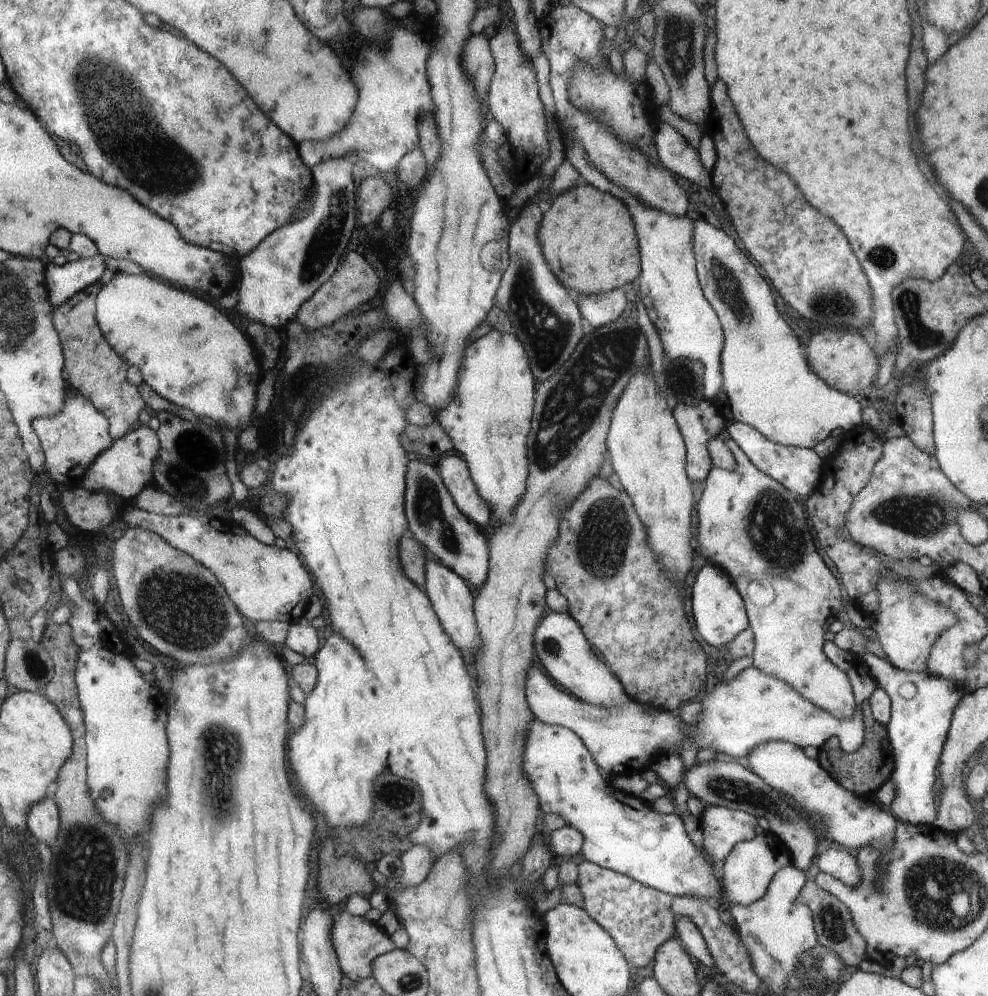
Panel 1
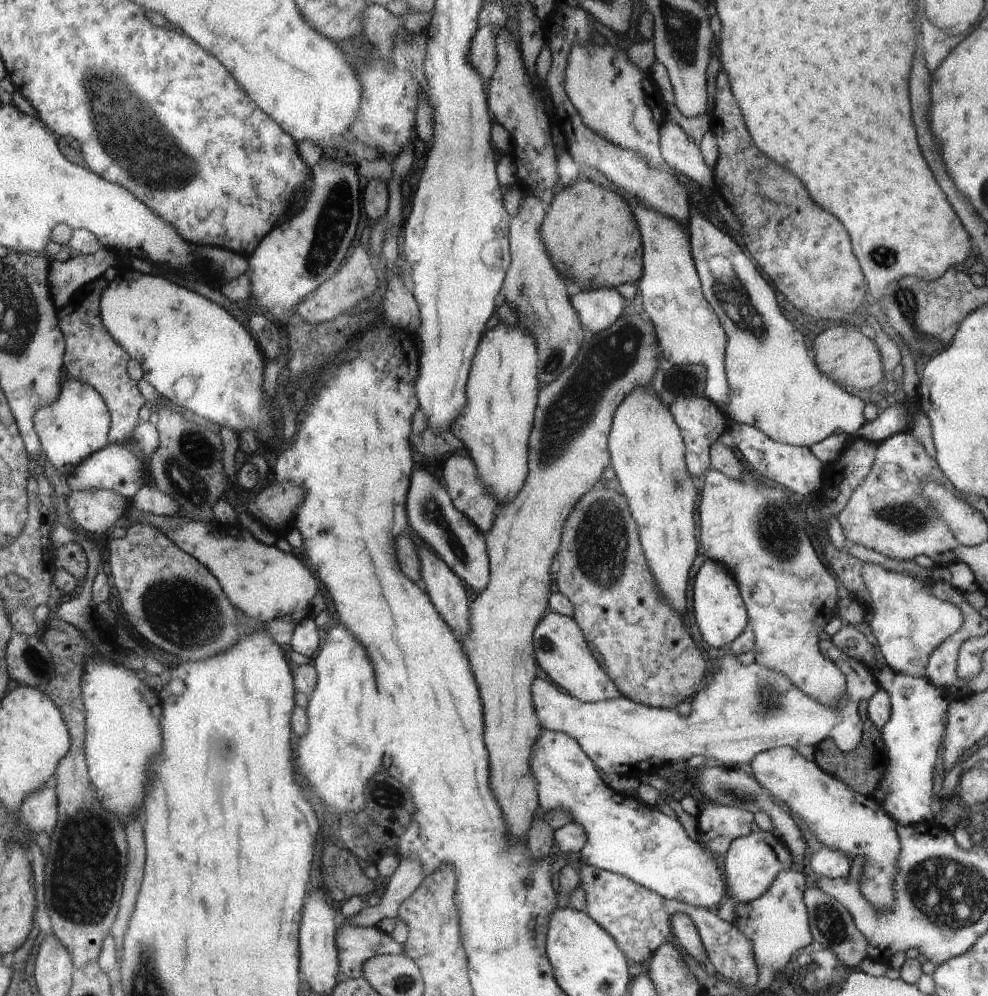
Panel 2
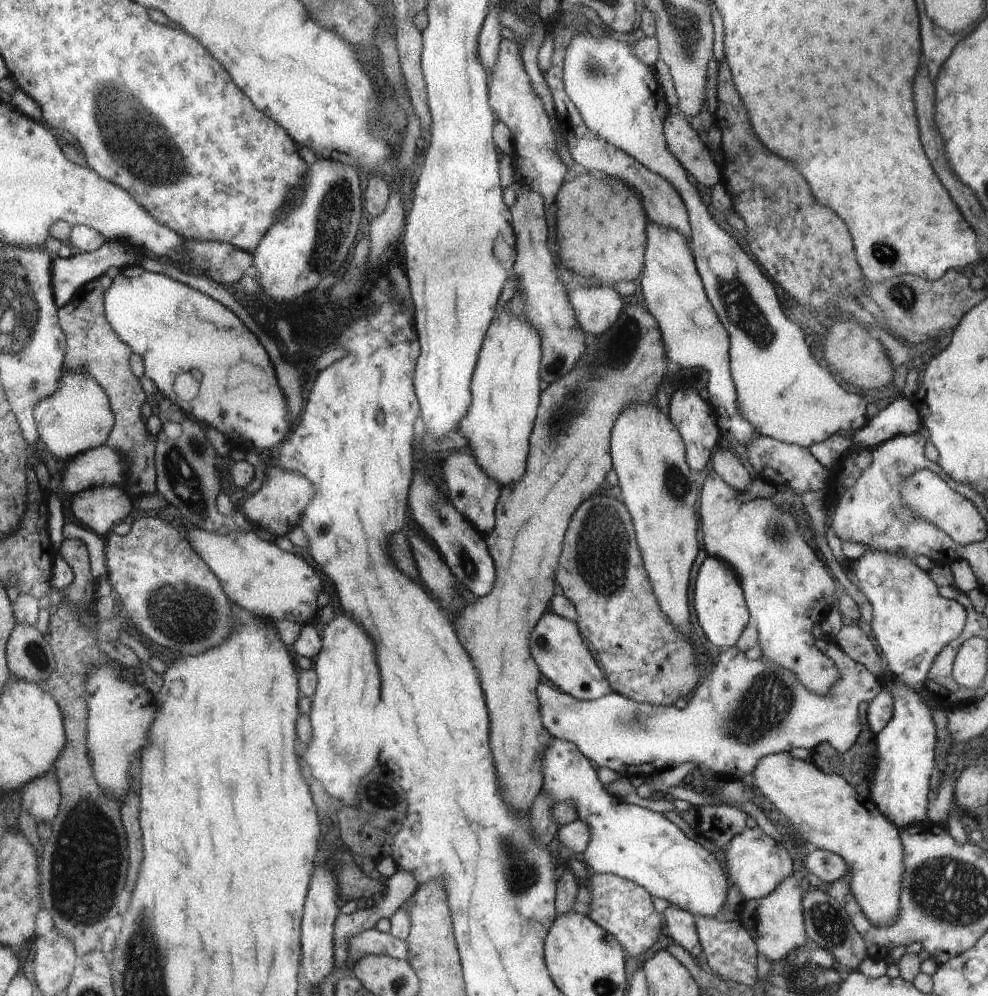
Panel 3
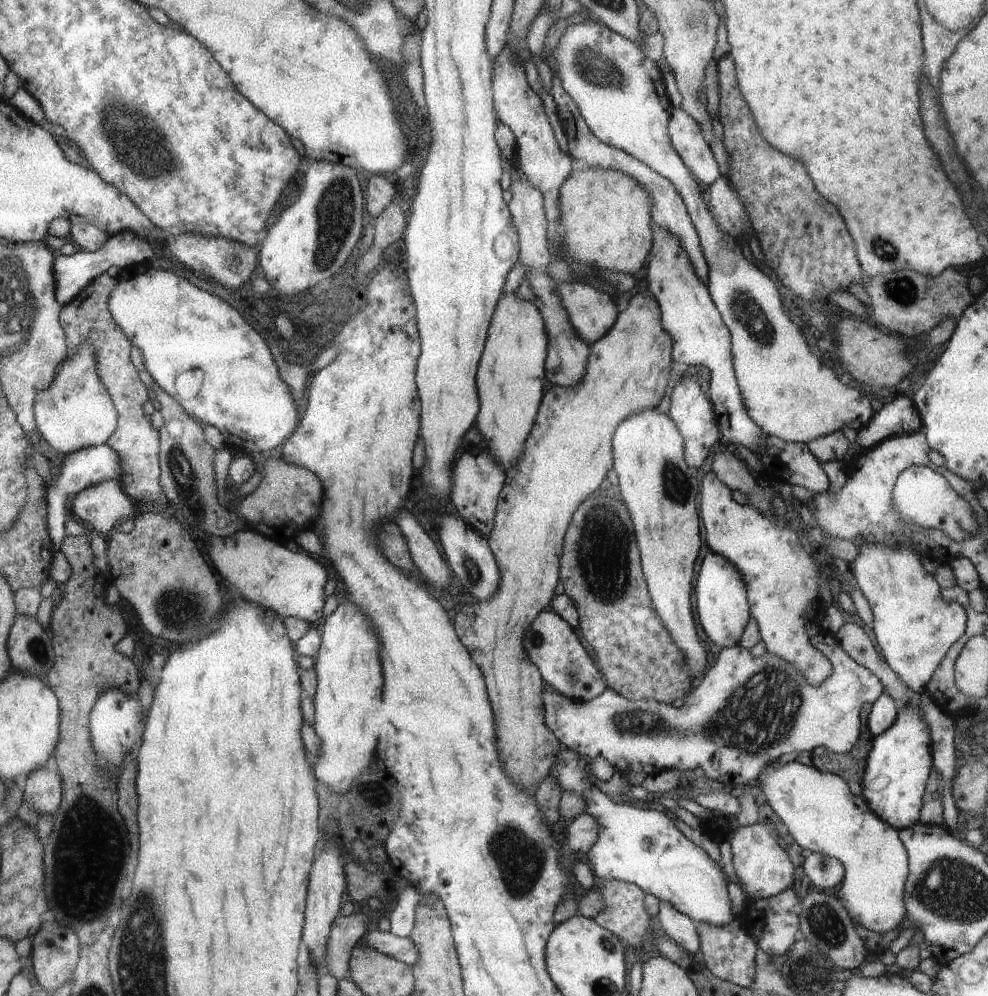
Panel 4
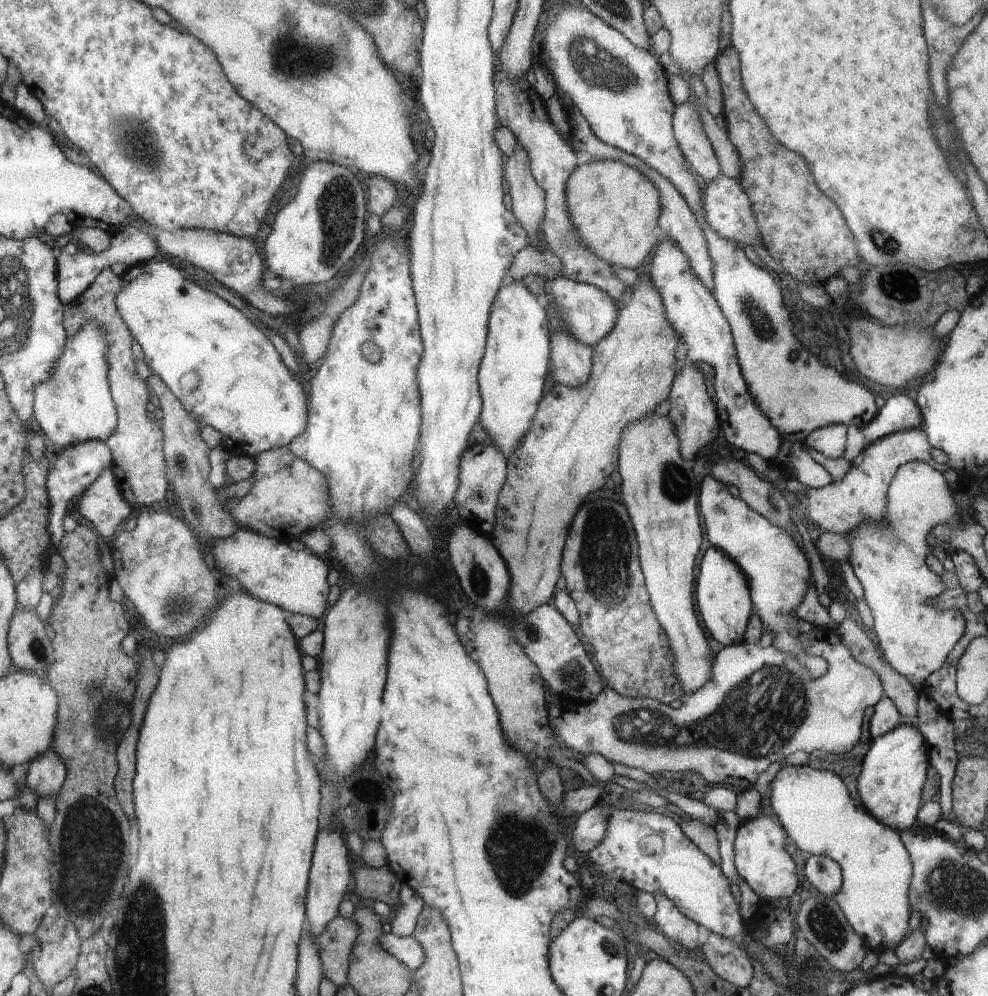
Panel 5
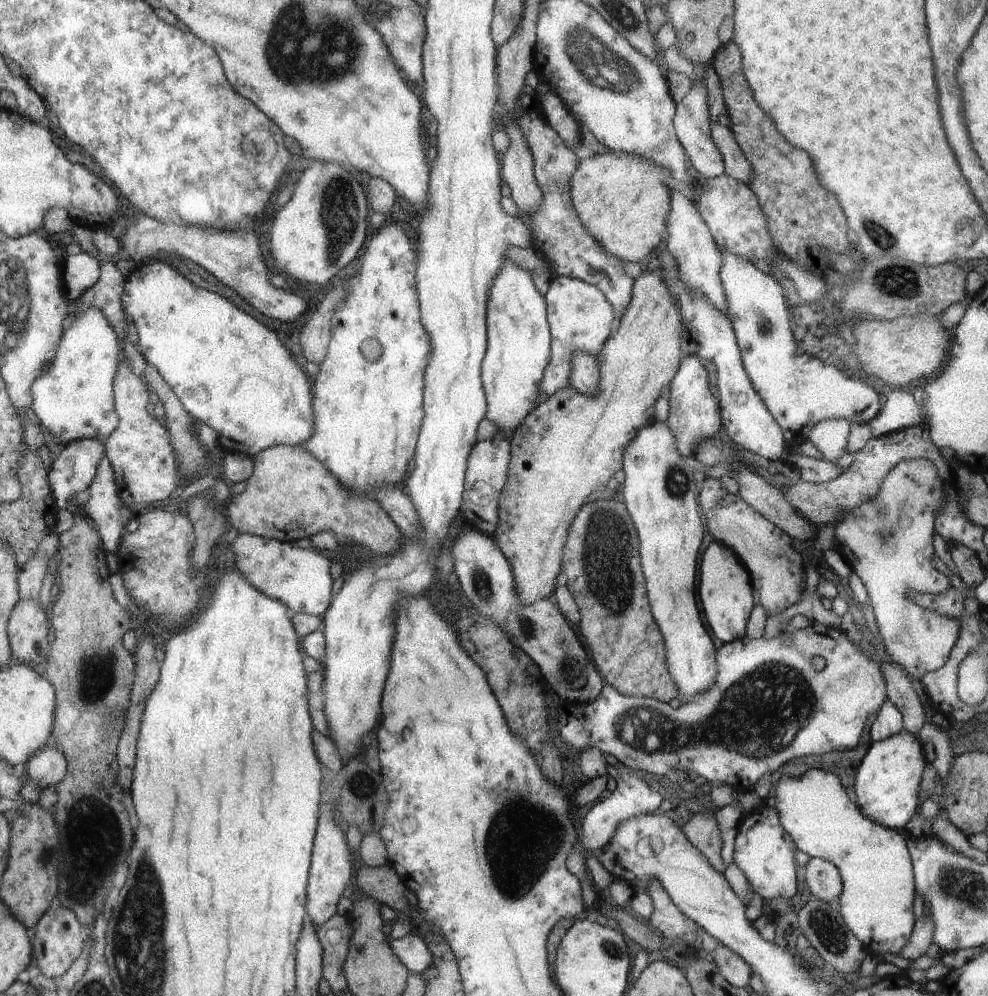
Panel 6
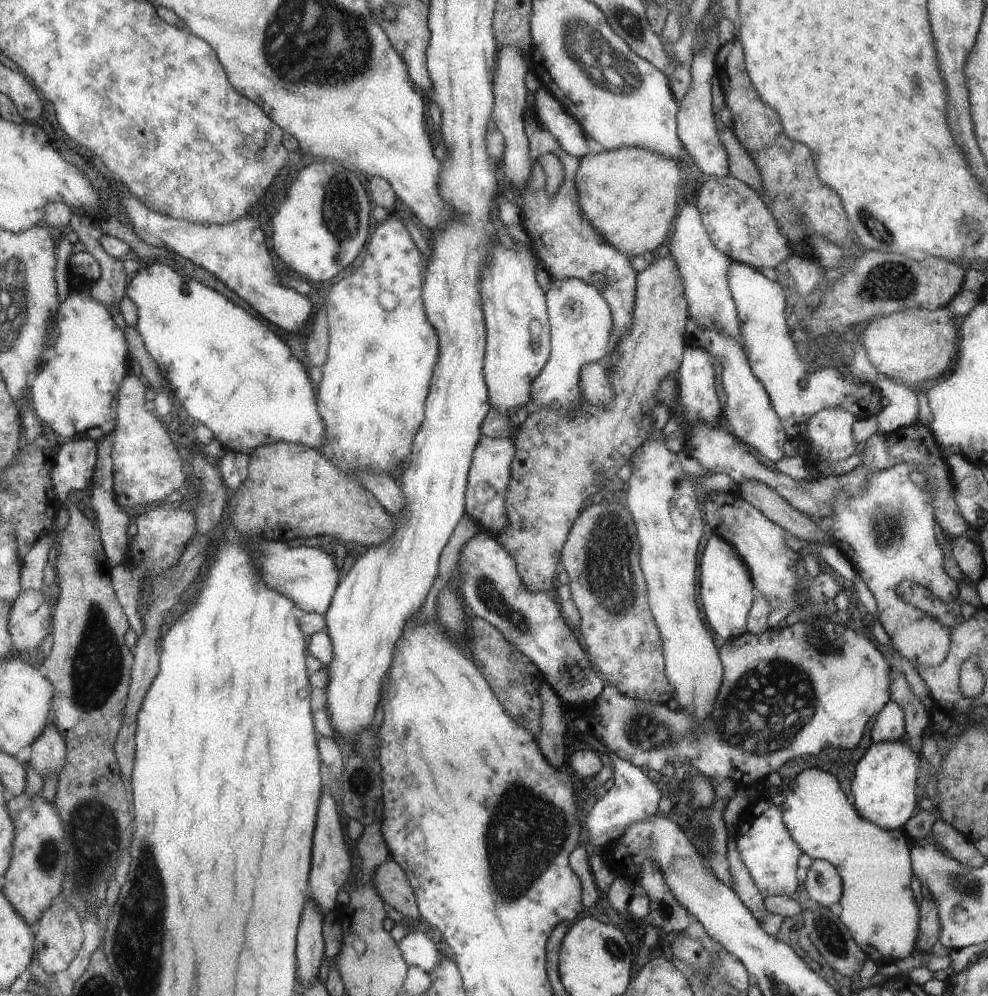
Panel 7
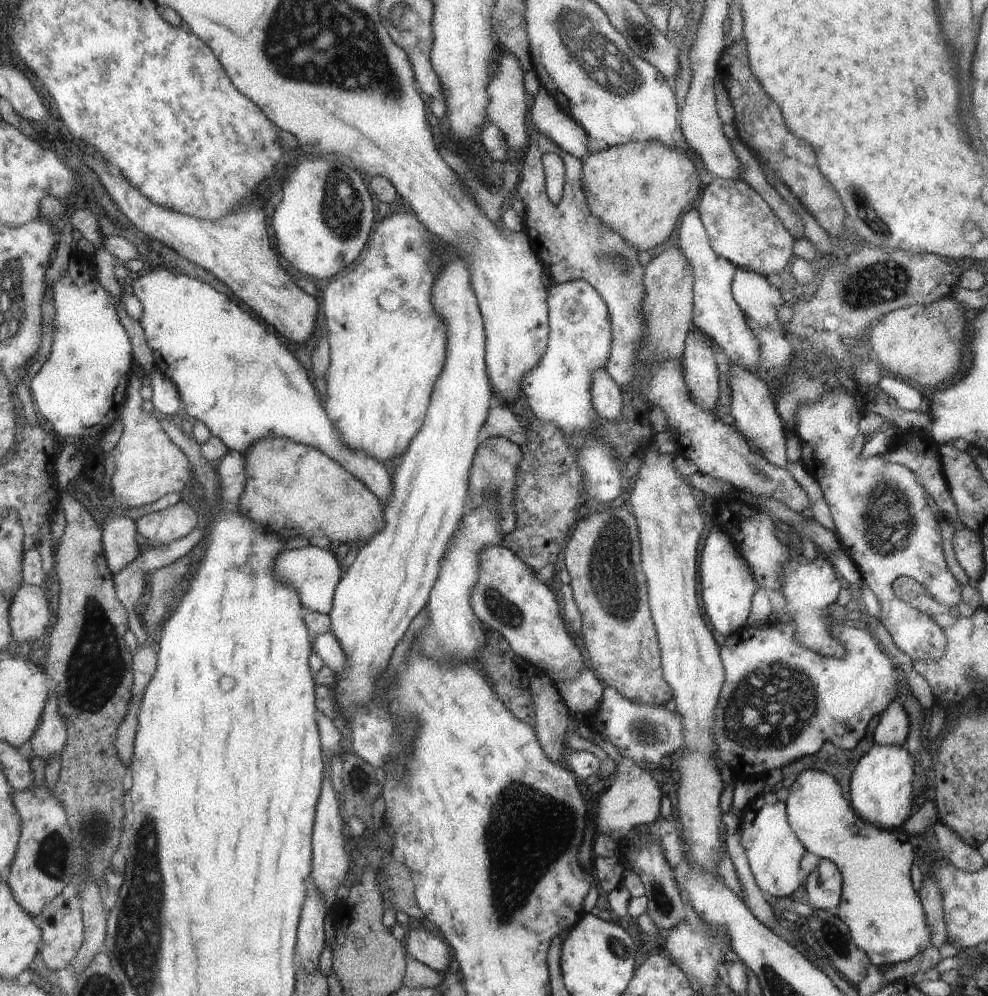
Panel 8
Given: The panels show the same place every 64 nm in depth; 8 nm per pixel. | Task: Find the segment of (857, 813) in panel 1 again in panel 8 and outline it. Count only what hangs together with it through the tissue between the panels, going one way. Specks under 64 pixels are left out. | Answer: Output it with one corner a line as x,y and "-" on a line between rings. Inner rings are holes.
803,770
783,793
792,832
807,852
834,862
842,875
842,900
838,918
848,927
850,938
876,966
910,960
932,945
930,926
912,890
910,868
913,851
909,835
901,828
884,830
863,821
844,800
836,780
818,770

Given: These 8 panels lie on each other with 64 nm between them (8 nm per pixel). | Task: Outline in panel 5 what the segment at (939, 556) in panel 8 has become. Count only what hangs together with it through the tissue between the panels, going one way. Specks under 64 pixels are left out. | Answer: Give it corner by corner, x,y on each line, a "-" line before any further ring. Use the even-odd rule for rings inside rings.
842,424
826,426
812,432
805,442
807,447
826,458
840,458
844,456
844,450
846,450
846,440
848,440
846,430
847,426
842,426
-
907,462
898,468
888,486
886,512
882,520
862,522
858,528
845,535
850,544
848,563
862,584
866,604
874,616
873,630
876,632
878,649
884,654
886,662
919,692
925,691
926,678
940,670
966,630
966,622
960,612
938,612
936,608
926,604
930,598
940,596
947,589
941,576
932,572
926,565
926,556
931,551
927,536
930,530
938,525
959,526
962,530
963,519
962,514
959,514
958,503
941,472
927,462

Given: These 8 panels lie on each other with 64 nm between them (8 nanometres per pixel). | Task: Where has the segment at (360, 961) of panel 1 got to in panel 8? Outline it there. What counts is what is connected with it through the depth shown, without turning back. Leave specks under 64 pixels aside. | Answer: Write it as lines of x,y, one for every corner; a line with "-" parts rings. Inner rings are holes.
413,928
408,932
403,945
410,958
432,968
434,972
449,970
455,964
445,939
426,930

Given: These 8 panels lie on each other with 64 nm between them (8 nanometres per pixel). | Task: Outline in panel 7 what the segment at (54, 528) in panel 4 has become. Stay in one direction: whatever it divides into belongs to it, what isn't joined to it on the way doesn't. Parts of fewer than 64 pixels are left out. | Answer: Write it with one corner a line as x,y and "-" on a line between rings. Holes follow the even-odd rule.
74,439
56,451
50,480
54,494
61,504
64,504
70,491
83,490
90,486
97,452
98,442
86,439

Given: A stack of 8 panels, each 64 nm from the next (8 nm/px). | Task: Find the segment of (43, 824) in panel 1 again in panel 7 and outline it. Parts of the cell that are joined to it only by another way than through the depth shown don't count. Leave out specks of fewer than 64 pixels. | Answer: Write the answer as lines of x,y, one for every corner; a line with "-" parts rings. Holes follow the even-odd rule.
49,722
38,740
34,740
28,763
43,779
62,774
66,764
66,747
62,734
56,730
54,724

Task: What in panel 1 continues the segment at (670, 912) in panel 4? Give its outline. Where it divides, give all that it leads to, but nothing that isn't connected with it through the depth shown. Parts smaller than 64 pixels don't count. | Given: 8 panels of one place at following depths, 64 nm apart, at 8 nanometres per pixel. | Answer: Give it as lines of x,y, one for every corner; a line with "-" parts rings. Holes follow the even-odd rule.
684,915
676,916
675,928
676,938
680,940
680,943
686,948
686,952
690,954
692,959
696,959
698,964
702,963
708,967
714,968
716,966
714,956
710,954
704,936
690,918

